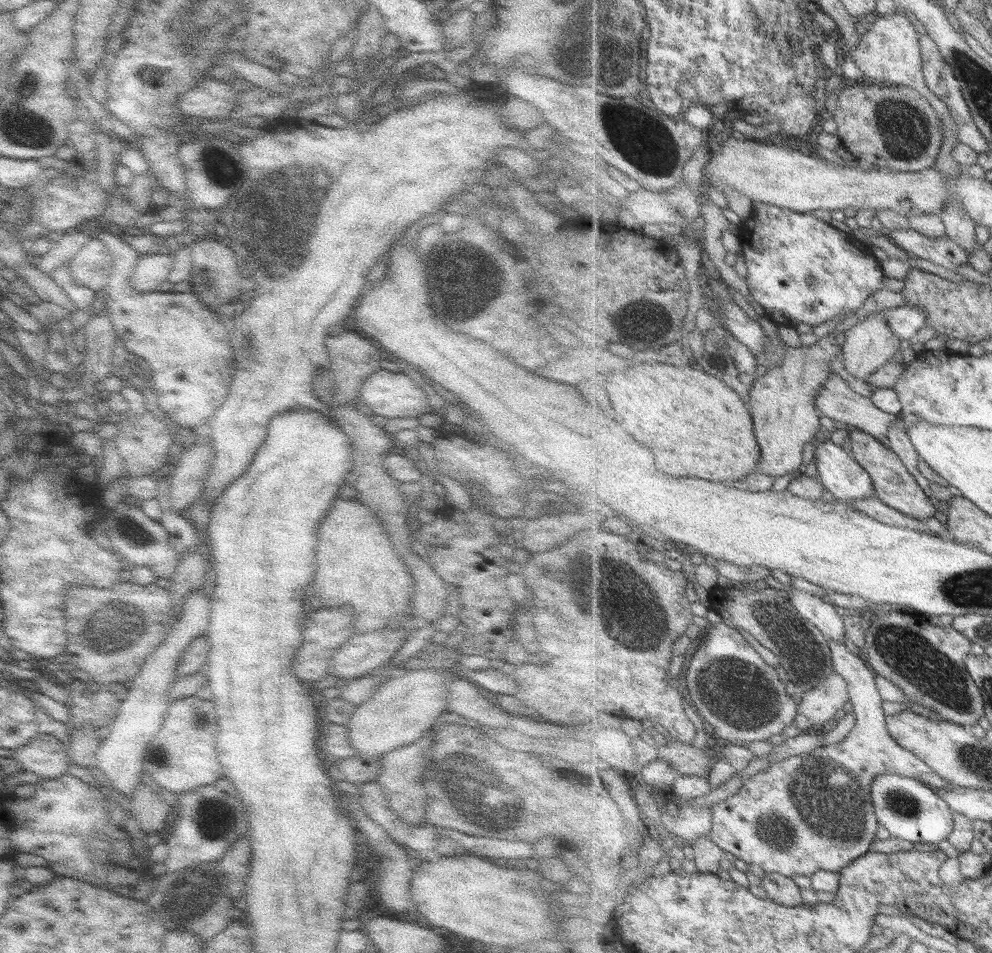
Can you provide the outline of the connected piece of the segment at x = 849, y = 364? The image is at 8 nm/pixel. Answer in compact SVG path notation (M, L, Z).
M883 311L873 312L867 319L862 320L862 323L858 322L842 339L843 364L846 370L865 381L892 361L896 354L901 353L903 341L898 334L894 334Z

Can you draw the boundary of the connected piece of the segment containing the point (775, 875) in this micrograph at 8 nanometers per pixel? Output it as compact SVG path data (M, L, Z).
M768 872L764 875L762 886L769 892L771 899L782 906L804 905L804 896L802 896L800 886L789 876L778 872Z

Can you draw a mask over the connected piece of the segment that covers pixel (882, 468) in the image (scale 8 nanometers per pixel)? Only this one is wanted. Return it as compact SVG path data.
M858 428L850 429L850 437L854 456L874 480L874 488L877 490L876 497L881 498L886 504L898 509L901 513L921 521L926 522L932 516L936 516L937 502L920 486L908 465L903 461L903 458L900 458L899 454L896 454L895 450L882 444L879 438Z

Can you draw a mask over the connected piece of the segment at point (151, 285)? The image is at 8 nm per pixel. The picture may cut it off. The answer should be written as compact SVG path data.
M141 254L140 262L130 278L132 288L138 292L156 291L164 283L173 270L175 256L173 254Z

